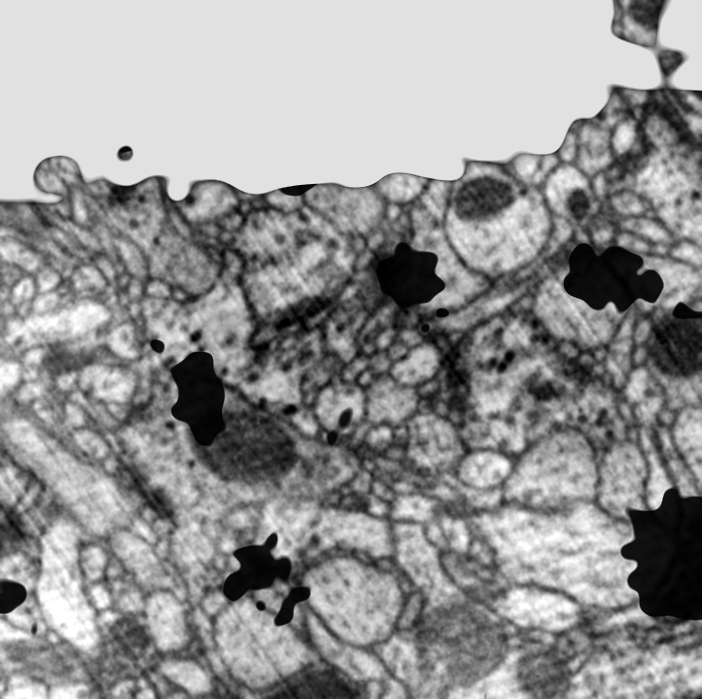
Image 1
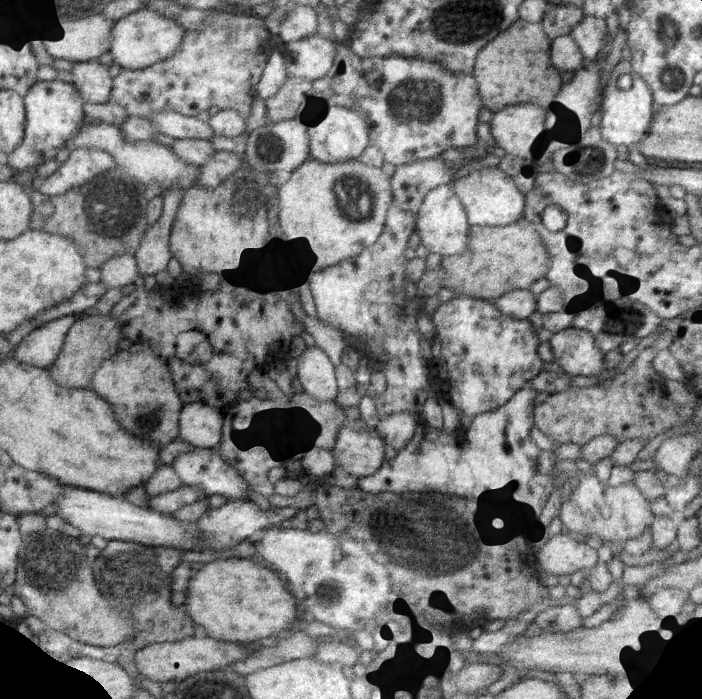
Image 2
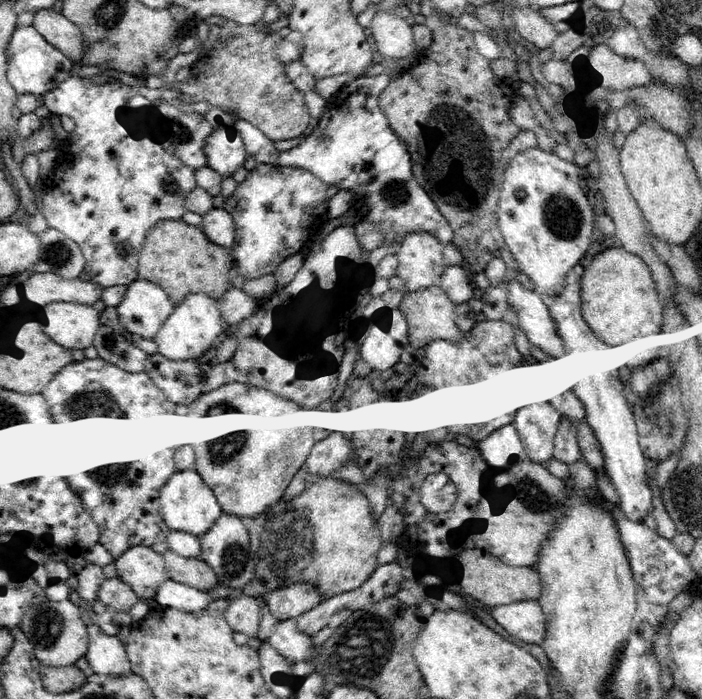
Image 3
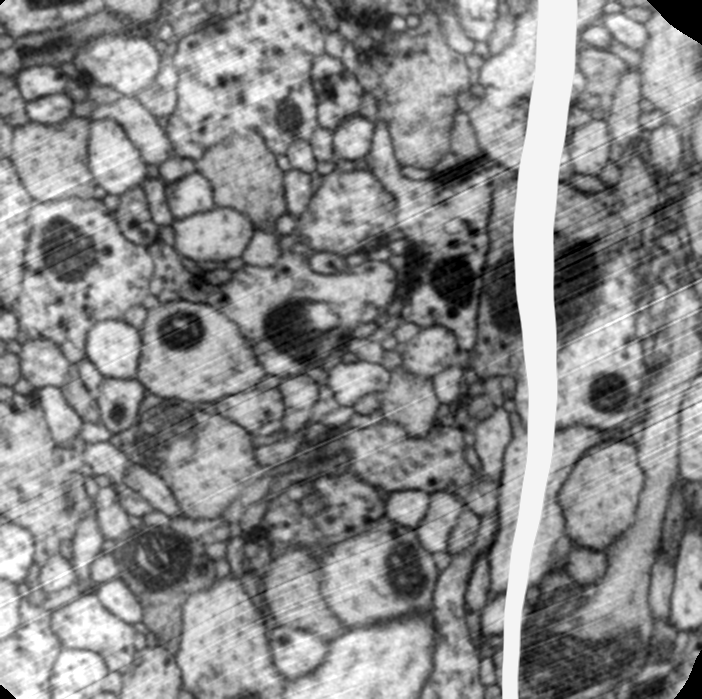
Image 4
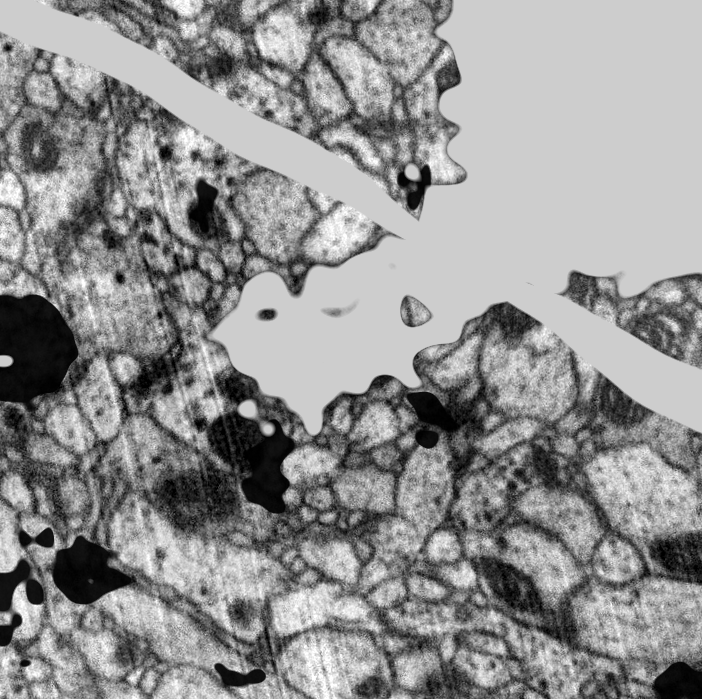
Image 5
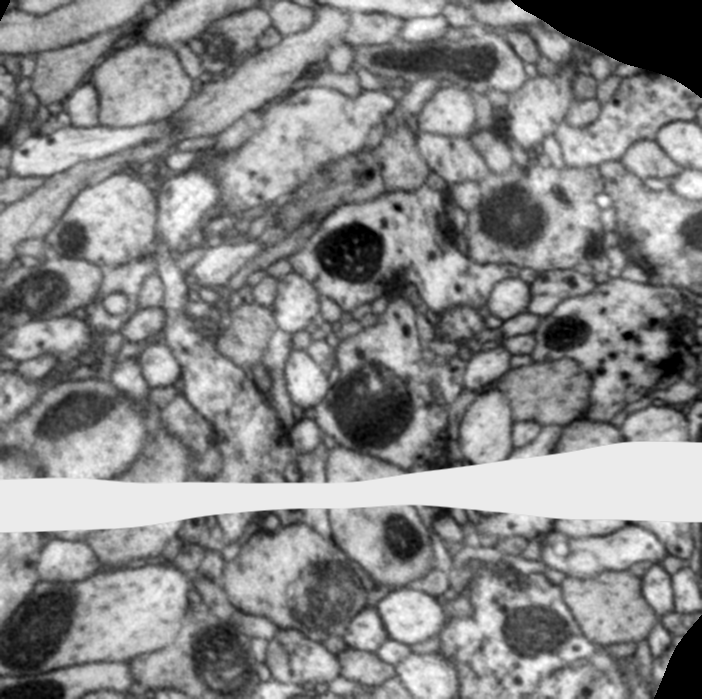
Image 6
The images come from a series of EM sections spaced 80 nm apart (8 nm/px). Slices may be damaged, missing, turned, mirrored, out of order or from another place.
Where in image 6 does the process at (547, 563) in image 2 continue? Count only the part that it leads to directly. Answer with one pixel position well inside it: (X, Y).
(450, 112)

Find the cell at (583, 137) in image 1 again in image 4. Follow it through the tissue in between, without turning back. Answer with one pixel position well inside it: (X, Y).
(78, 396)

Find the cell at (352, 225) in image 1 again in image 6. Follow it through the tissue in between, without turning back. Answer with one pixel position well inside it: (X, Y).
(552, 393)

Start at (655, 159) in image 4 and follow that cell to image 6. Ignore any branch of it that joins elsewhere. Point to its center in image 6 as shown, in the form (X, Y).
(424, 29)

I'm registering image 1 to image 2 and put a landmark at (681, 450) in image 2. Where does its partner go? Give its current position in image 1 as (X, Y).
(71, 230)

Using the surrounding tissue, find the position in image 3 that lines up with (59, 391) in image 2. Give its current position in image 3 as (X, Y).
(552, 584)

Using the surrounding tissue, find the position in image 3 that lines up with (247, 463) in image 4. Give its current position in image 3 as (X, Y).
(365, 501)

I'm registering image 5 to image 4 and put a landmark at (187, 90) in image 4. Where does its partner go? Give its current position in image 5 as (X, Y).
(266, 89)

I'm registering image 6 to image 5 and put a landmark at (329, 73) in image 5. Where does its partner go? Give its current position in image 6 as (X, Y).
(613, 530)

